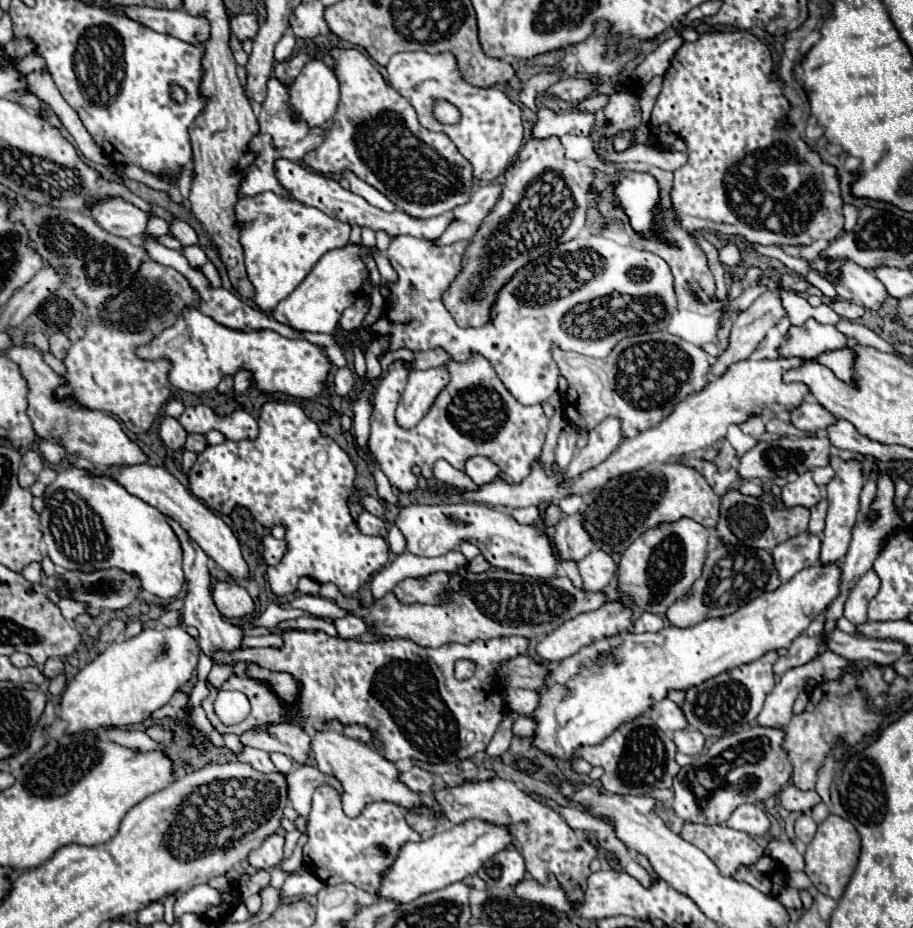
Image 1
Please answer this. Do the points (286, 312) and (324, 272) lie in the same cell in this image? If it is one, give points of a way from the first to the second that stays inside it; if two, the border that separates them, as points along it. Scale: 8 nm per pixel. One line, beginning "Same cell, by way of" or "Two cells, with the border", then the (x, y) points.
Same cell, by way of (294, 315), (331, 297)

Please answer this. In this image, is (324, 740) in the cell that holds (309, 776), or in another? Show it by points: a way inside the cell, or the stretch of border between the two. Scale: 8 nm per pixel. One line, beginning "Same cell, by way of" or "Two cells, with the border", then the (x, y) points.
Two cells, with the border (313, 762), (319, 768), (319, 771), (337, 779), (342, 787), (341, 793)

